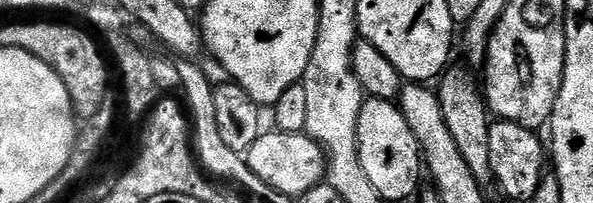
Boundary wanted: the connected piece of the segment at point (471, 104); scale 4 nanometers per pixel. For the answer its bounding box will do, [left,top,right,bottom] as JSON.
[438,65,494,185]

